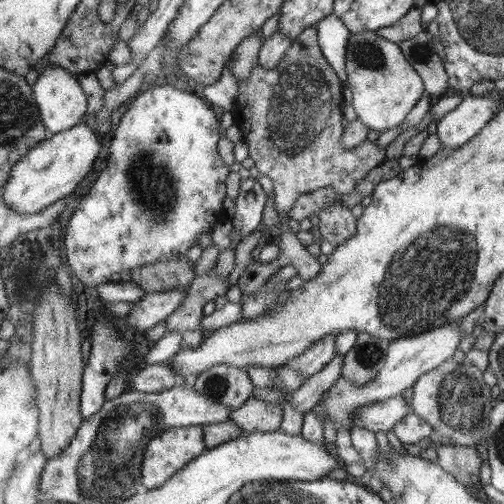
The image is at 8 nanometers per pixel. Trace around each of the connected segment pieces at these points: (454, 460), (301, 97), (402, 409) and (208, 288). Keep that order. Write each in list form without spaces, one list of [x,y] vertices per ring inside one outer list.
[[[437,447],[437,464],[464,486],[480,482],[481,463],[479,453],[474,447]]]
[[[315,27],[305,28],[292,42],[284,59],[276,68],[262,68],[256,65],[251,75],[237,85],[238,94],[234,101],[235,124],[240,128],[243,141],[248,144],[248,156],[256,168],[273,182],[273,202],[279,214],[279,224],[288,226],[294,202],[302,195],[319,188],[333,188],[337,195],[351,195],[362,179],[374,168],[385,163],[385,151],[376,143],[365,143],[353,149],[345,149],[341,144],[343,135],[342,119],[344,106],[343,82],[328,64],[318,45]]]
[[[399,395],[372,406],[363,405],[354,412],[354,426],[364,427],[374,433],[388,433],[410,411],[412,404]]]
[[[214,270],[195,276],[186,290],[183,303],[166,318],[167,331],[179,332],[185,347],[196,348],[205,336],[200,325],[204,316],[203,306],[209,300],[214,301],[218,295],[225,295],[228,288],[228,279],[219,277]]]

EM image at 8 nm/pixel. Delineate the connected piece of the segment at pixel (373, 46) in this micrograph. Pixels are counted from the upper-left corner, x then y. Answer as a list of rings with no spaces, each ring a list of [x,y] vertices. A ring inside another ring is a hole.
[[[375,30],[351,33],[346,47],[345,70],[357,118],[372,130],[384,132],[401,126],[425,91],[422,78],[406,61],[398,44],[382,38]]]

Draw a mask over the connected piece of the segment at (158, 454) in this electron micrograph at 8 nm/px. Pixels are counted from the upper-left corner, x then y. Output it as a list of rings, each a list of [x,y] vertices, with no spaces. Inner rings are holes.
[[[188,426],[176,429],[166,429],[159,436],[153,437],[145,447],[142,457],[141,488],[155,489],[164,485],[178,470],[184,468],[196,456],[207,450],[201,426]]]

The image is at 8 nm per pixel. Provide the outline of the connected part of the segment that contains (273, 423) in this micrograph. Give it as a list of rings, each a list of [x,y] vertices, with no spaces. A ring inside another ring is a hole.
[[[250,396],[243,406],[232,410],[228,418],[243,433],[275,432],[279,431],[282,421],[282,408],[280,405]]]

